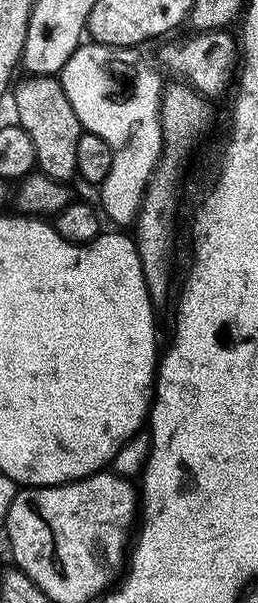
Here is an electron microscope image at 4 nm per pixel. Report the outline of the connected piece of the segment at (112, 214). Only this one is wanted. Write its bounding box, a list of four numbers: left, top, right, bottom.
[61,42,165,230]

